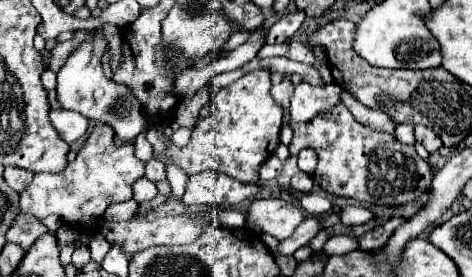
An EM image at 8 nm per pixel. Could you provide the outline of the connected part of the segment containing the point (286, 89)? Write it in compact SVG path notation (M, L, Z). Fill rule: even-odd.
M284 75L282 82L278 85L273 85L270 92L273 99L279 103L286 112L289 112L290 95L292 95L293 90L294 86L290 77L288 77L288 75Z

